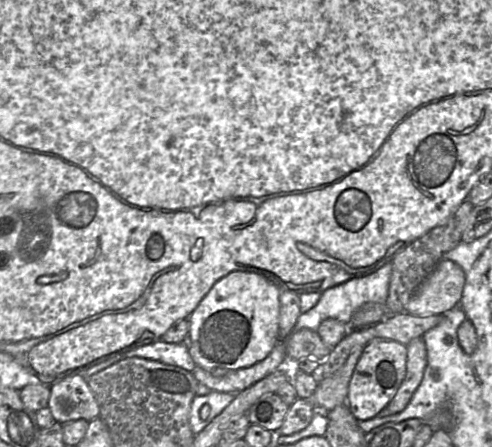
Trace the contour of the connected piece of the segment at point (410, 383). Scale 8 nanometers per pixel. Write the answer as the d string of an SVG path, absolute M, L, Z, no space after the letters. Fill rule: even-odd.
M417 337L407 345L406 375L396 394L378 414L379 417L395 415L405 409L420 385L427 365L427 350L424 339Z

